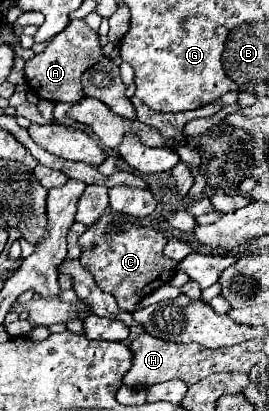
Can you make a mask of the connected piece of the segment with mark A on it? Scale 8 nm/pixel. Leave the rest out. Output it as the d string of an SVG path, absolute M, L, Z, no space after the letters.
M73 20L63 32L59 32L51 44L45 48L45 52L35 54L31 60L25 62L23 74L29 82L27 86L31 92L39 98L45 98L51 102L79 102L83 98L83 86L81 86L81 74L101 60L101 44L97 32L93 32L83 20Z

